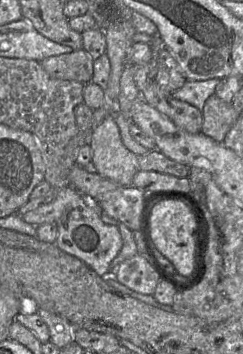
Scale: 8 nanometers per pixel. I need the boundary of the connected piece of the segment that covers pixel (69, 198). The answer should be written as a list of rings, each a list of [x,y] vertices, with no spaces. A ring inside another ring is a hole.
[[[73,187],[54,189],[54,198],[21,217],[29,224],[40,226],[56,224],[58,236],[54,244],[62,251],[82,260],[101,277],[111,276],[111,264],[119,254],[123,239],[119,229],[106,224],[101,219],[101,211],[94,199],[88,199]]]

